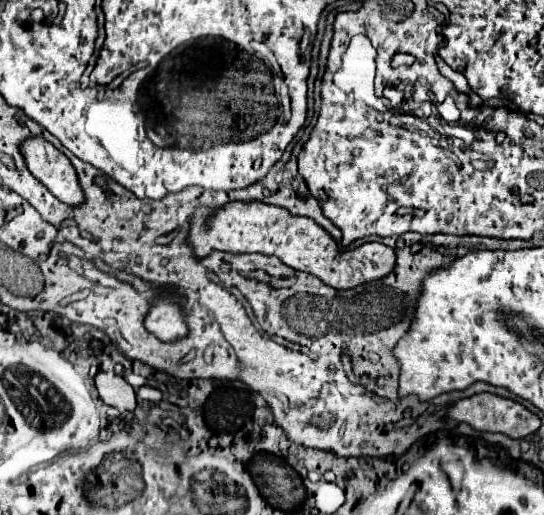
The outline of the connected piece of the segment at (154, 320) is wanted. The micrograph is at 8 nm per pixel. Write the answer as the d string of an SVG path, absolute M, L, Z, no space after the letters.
M158 296L146 316L146 328L156 338L170 342L188 332L178 302L170 296Z

